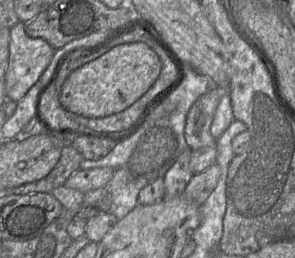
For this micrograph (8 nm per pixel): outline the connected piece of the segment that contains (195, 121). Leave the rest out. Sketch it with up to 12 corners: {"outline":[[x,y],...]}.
{"outline":[[212,86],[187,113],[190,149],[216,147],[210,126],[227,90]]}

